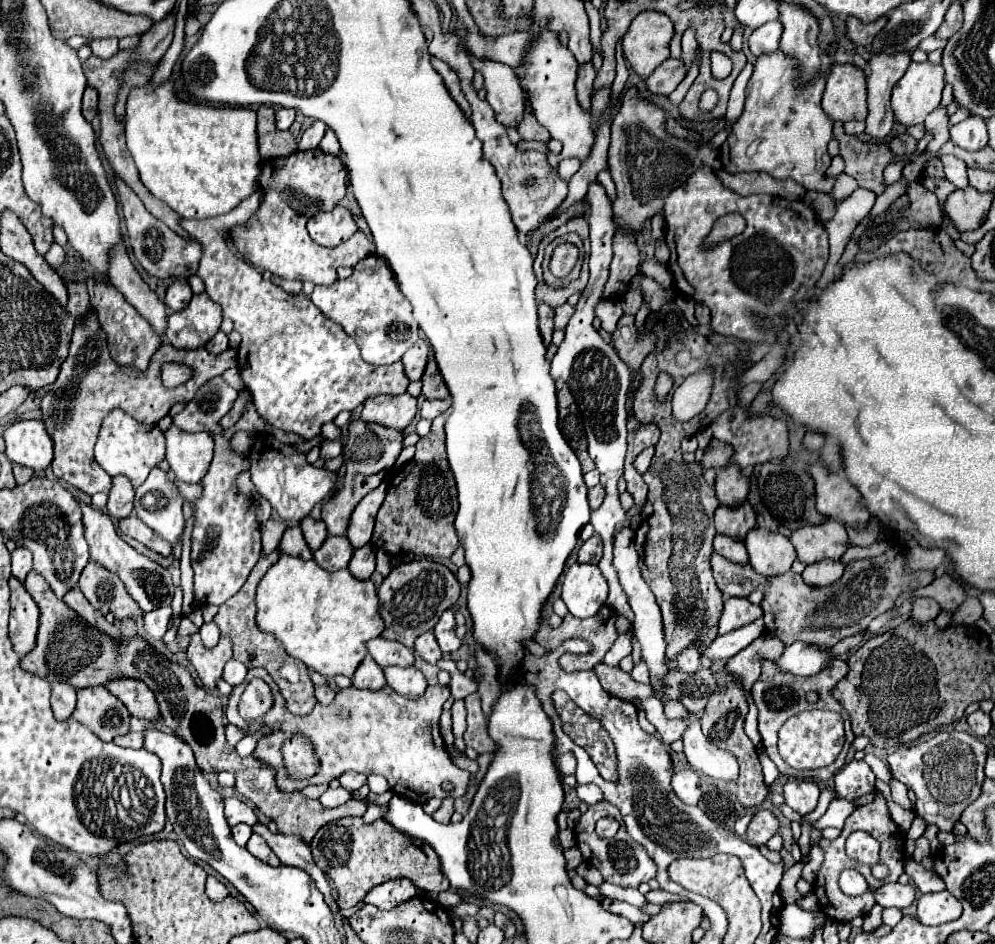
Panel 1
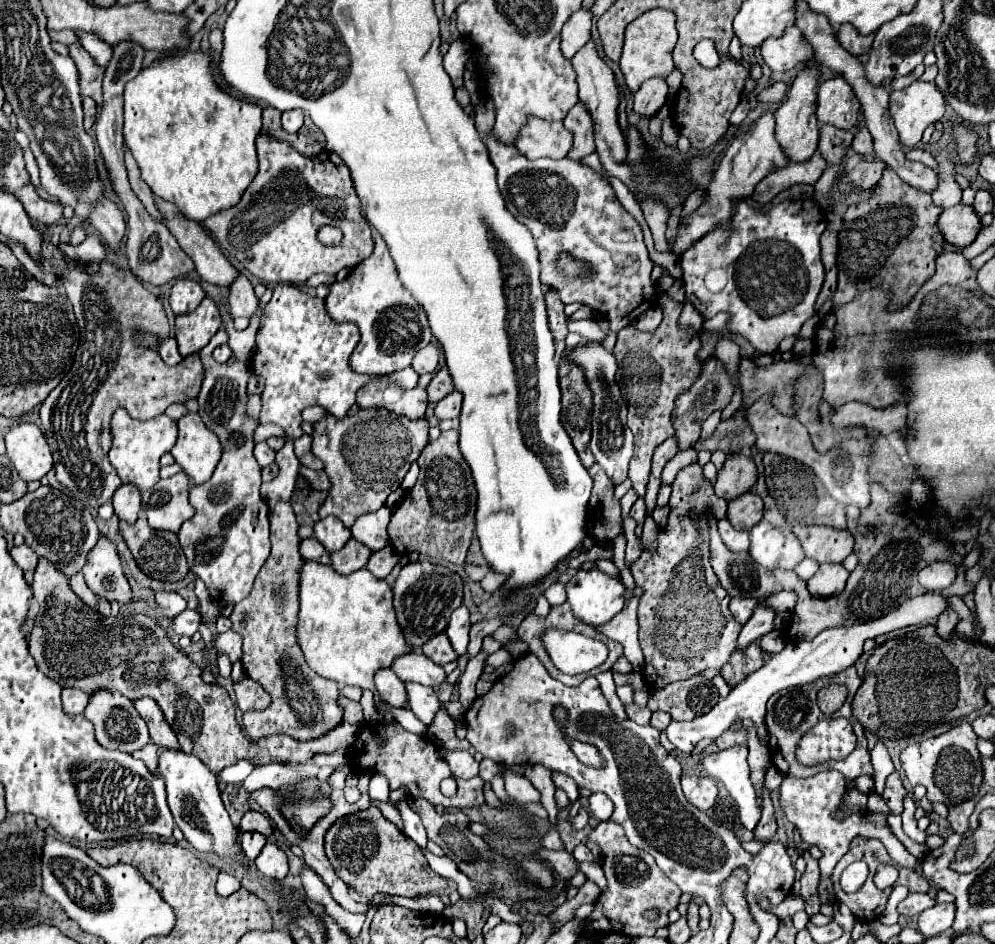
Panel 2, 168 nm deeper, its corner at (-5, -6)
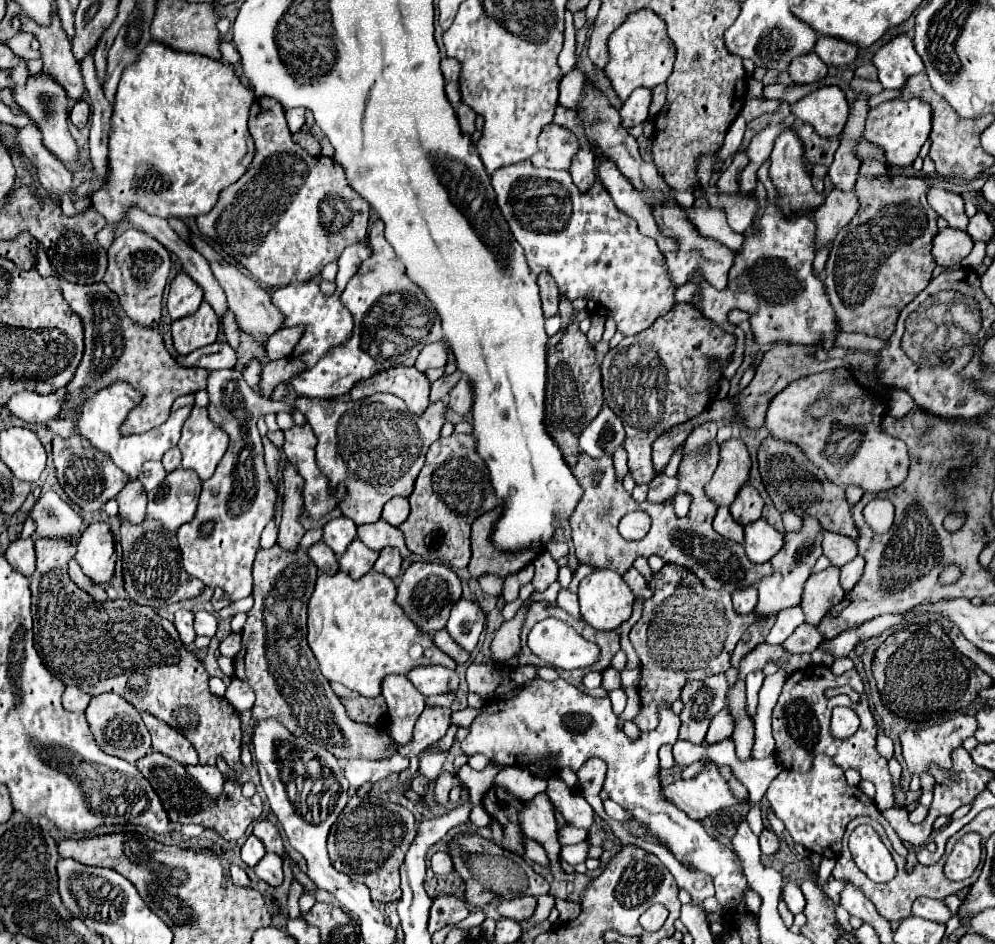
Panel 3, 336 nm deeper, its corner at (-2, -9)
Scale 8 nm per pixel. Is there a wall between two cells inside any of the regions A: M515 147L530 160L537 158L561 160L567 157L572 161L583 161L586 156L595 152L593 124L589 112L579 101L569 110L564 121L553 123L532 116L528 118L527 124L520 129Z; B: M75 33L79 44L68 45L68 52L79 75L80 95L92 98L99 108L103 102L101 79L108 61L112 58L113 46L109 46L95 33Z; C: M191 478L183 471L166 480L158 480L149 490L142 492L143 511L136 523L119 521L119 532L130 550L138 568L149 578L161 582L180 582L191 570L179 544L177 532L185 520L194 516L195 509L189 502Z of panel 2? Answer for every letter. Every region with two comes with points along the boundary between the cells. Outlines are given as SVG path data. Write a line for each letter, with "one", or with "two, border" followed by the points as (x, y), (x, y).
A: two, border (563, 121), (563, 125), (572, 133), (572, 145), (566, 154), (567, 156)
B: two, border (79, 44), (98, 66), (104, 67)
C: two, border (142, 511), (147, 522), (152, 527), (176, 533)

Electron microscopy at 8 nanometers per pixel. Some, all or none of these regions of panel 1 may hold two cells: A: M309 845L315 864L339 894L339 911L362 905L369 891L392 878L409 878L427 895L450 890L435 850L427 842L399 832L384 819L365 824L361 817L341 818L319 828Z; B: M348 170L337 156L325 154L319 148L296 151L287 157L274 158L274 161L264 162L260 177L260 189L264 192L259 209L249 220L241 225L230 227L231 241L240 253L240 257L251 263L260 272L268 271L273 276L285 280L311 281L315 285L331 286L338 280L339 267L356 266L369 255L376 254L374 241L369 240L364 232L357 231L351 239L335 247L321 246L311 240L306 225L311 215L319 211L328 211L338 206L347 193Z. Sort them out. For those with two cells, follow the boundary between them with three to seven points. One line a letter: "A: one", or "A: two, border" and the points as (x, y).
A: one
B: one

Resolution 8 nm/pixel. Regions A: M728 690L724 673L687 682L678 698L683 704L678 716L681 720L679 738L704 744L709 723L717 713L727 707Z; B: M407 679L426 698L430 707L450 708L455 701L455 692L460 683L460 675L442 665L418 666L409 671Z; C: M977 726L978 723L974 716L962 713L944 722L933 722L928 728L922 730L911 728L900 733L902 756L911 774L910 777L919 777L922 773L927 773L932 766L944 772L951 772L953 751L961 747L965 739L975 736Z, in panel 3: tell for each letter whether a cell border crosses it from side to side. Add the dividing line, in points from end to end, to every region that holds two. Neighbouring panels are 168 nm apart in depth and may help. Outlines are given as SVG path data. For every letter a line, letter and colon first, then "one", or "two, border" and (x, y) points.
A: one
B: two, border (454, 692), (447, 691), (435, 695), (431, 694), (426, 698)
C: one

